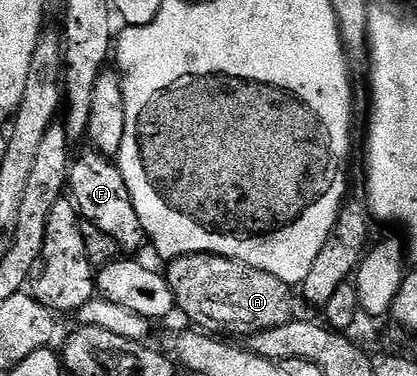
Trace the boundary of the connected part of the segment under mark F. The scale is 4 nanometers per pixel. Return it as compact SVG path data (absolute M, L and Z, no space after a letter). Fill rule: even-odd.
M86 147L82 154L75 156L68 170L68 197L78 210L79 218L86 225L94 225L104 235L110 237L115 246L127 249L127 254L134 255L144 245L144 234L134 204L130 198L128 187L122 178L122 170L111 158Z

